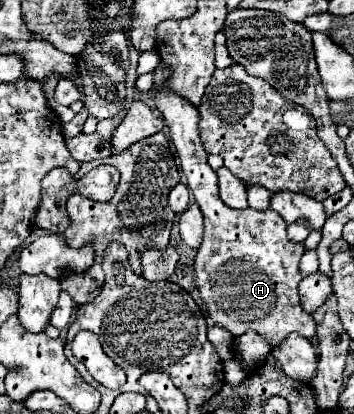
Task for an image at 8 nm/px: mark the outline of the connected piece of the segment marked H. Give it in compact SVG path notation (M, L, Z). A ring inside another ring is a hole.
M162 94L154 104L170 128L170 138L178 150L186 182L204 214L204 240L194 260L194 282L210 318L232 336L242 336L248 330L258 332L272 350L292 332L312 340L316 336L316 322L304 312L298 296L304 242L292 242L286 236L286 222L278 212L270 208L234 210L220 200L216 172L210 168L208 152L200 144L198 108L182 102L182 98L170 98L170 94ZM228 262L252 266L224 266Z

